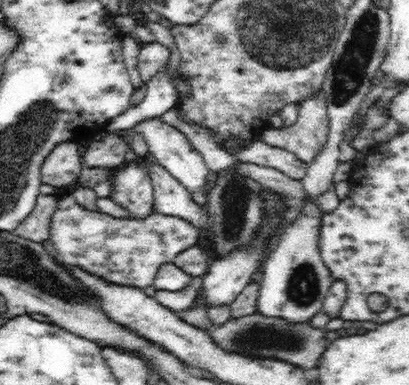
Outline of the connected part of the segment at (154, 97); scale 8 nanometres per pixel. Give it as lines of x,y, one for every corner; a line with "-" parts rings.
163,67
145,84
146,95
142,101
135,107
129,107
124,114
109,120
105,130
110,134
121,129
131,129
145,118
161,117
166,111
173,109
179,93
169,79
171,76

